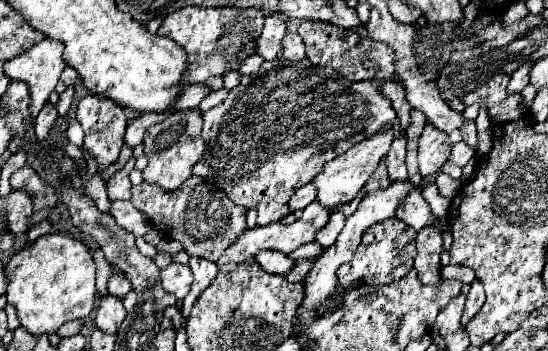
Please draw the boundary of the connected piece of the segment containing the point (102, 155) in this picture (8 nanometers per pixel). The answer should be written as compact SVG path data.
M87 94L77 104L77 120L81 122L81 126L85 130L85 142L83 142L85 150L97 160L99 172L107 170L111 164L117 162L121 146L123 146L123 136L125 136L125 126L127 126L125 110L109 98L103 98L103 96L91 98L91 94Z

